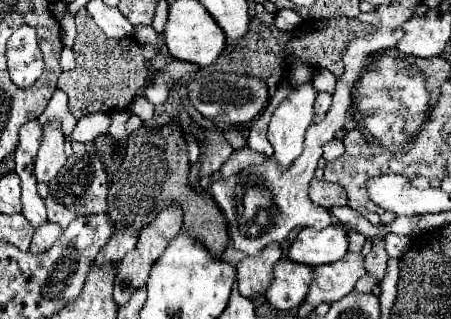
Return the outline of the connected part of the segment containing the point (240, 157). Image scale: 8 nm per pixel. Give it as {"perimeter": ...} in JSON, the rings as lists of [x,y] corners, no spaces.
{"perimeter":[[[246,146],[246,148],[240,148],[240,150],[234,150],[232,156],[222,164],[222,168],[220,168],[220,178],[226,180],[226,178],[230,178],[232,174],[238,174],[240,170],[244,170],[244,168],[248,168],[248,166],[252,166],[252,164],[262,164],[264,160],[266,160],[264,154],[258,154],[258,152],[250,150],[248,146]]]}

